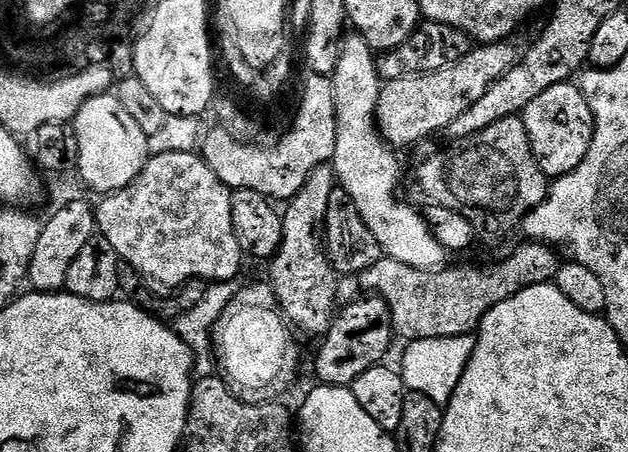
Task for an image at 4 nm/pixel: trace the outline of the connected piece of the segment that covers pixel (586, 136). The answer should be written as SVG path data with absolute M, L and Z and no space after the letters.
M565 83L542 91L542 95L524 109L522 116L538 167L542 167L550 179L566 175L584 162L594 135L594 119L579 84Z

